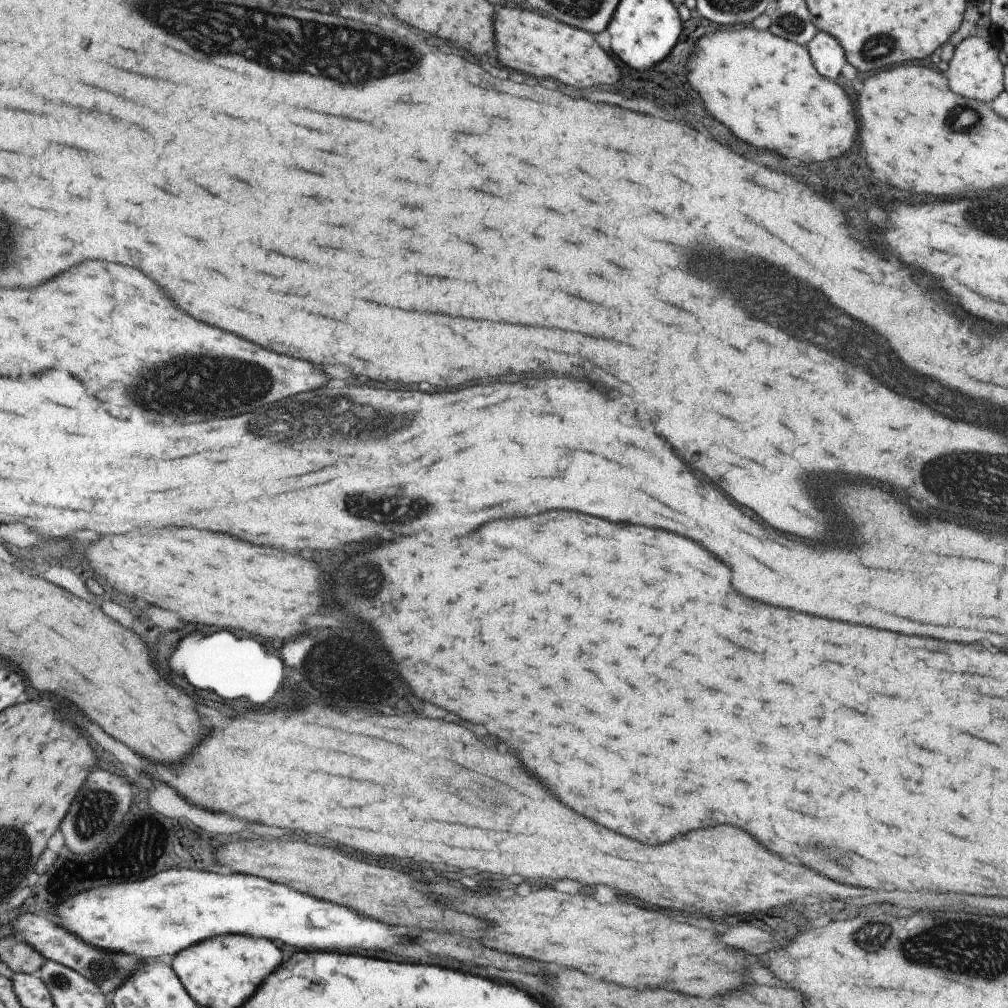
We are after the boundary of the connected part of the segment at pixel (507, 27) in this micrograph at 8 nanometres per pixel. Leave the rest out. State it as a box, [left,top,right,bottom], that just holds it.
[493,6,619,88]

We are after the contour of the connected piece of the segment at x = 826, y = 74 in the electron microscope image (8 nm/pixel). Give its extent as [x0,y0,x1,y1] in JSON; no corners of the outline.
[806,32,845,80]

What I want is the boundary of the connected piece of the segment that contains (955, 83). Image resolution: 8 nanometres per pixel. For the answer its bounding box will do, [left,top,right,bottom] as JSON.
[945,36,1004,104]

